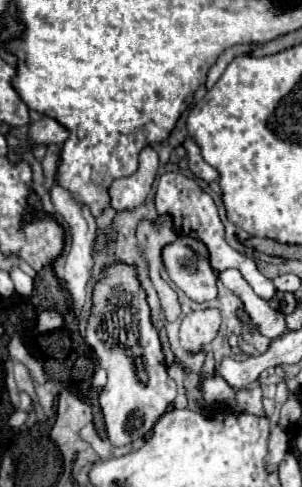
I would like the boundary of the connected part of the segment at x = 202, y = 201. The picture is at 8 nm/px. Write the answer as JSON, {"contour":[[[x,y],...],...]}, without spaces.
{"contour":[[[163,173],[159,177],[159,185],[157,185],[157,195],[155,195],[155,207],[157,207],[157,213],[163,215],[163,213],[169,213],[173,217],[173,223],[175,223],[175,231],[179,235],[187,235],[187,237],[193,237],[193,239],[199,239],[207,245],[209,253],[211,253],[211,267],[215,271],[225,271],[225,269],[237,269],[243,279],[251,285],[251,289],[265,301],[269,301],[273,295],[275,295],[275,285],[271,279],[267,279],[263,273],[259,273],[259,269],[255,267],[255,263],[241,255],[239,251],[235,251],[227,241],[225,241],[225,229],[223,229],[223,223],[219,219],[219,213],[217,213],[217,207],[215,207],[215,201],[211,199],[209,193],[201,191],[201,187],[195,183],[195,179],[187,179],[185,175],[181,173]]]}

